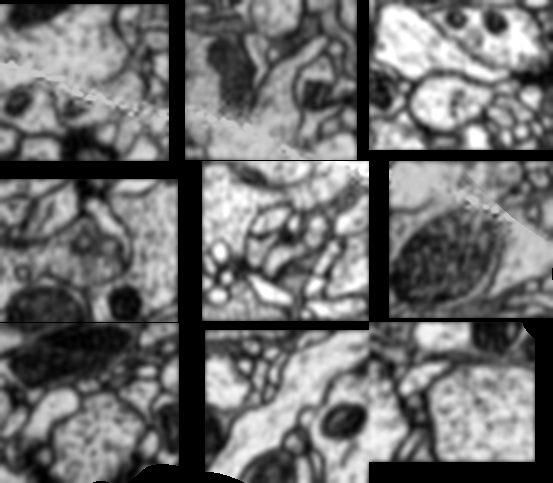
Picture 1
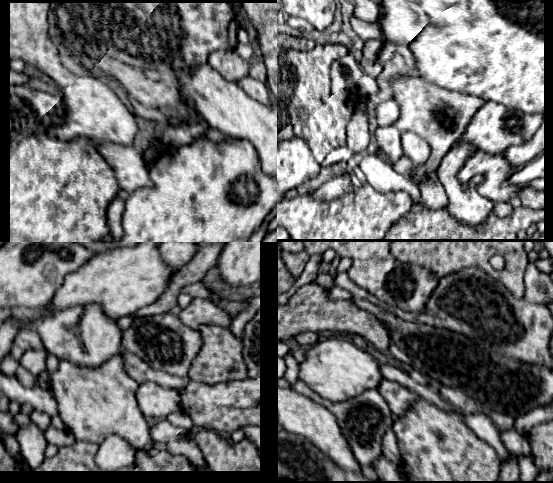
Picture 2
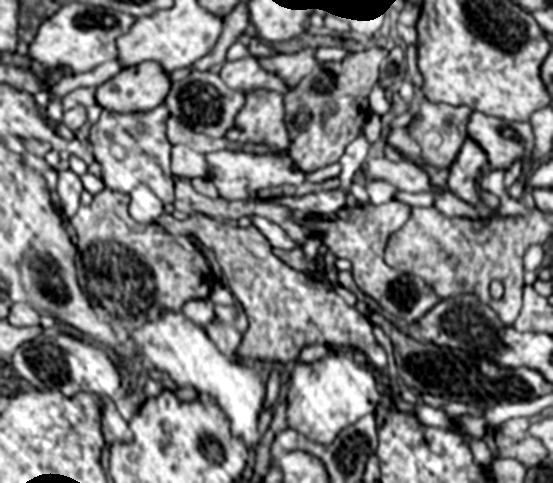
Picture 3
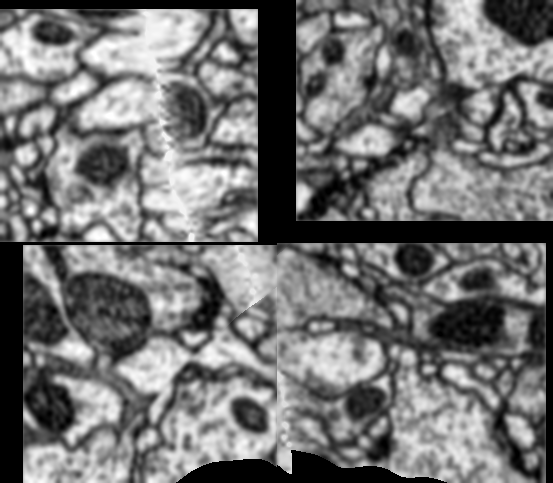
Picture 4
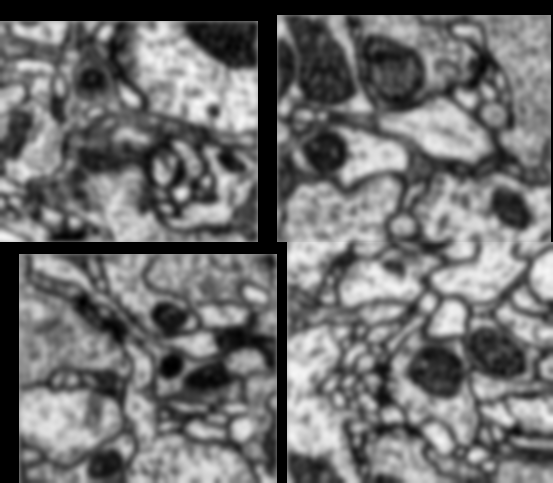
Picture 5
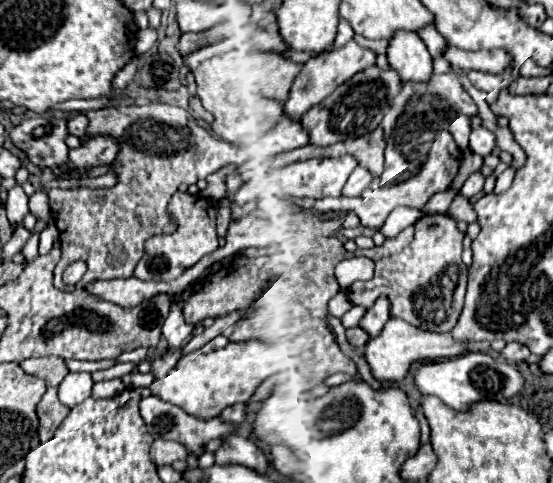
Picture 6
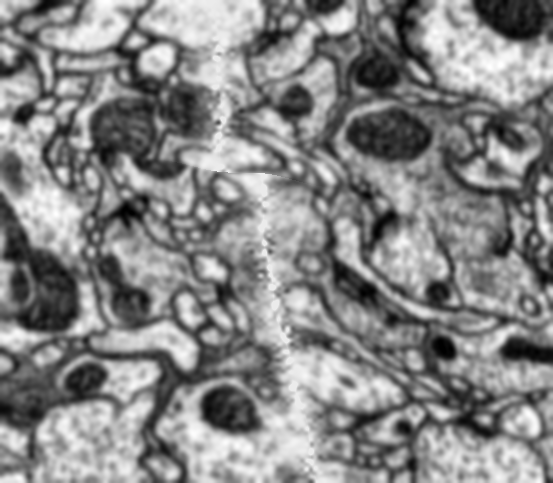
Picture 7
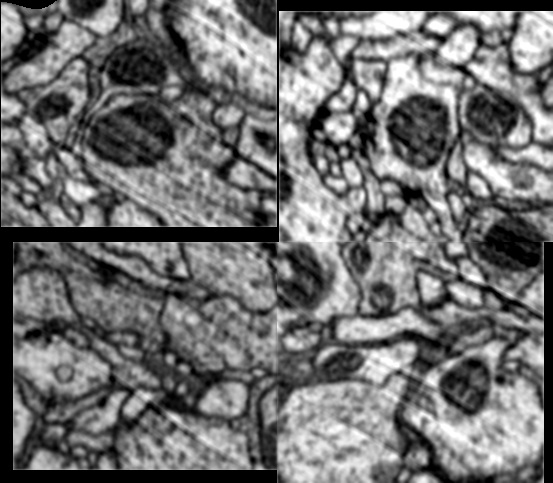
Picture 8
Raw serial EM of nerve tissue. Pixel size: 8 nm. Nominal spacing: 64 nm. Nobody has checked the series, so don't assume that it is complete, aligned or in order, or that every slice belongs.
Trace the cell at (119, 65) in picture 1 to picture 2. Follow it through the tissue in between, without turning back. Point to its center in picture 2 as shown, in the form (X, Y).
(507, 38)

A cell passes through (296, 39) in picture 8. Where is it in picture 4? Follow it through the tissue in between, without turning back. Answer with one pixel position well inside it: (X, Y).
(39, 45)

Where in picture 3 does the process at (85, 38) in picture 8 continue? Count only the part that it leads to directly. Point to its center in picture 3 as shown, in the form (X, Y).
(293, 68)

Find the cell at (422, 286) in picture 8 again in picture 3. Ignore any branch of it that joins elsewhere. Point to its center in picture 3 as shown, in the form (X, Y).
(203, 313)

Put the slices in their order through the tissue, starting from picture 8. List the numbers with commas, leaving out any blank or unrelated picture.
8, 7, 6, 5, 4, 3, 2, 1

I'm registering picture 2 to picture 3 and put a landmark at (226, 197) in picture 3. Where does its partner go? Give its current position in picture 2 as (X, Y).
(225, 409)

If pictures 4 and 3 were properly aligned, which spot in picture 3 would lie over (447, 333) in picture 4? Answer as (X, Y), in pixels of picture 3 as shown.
(430, 375)

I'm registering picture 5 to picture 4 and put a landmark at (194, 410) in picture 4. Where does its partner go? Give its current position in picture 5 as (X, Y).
(454, 204)

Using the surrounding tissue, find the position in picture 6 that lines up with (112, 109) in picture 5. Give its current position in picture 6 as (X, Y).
(145, 92)

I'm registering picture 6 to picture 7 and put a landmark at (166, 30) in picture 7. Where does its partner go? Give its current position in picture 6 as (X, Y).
(394, 14)

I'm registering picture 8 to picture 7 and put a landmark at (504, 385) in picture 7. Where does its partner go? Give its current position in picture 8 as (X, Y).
(219, 358)

